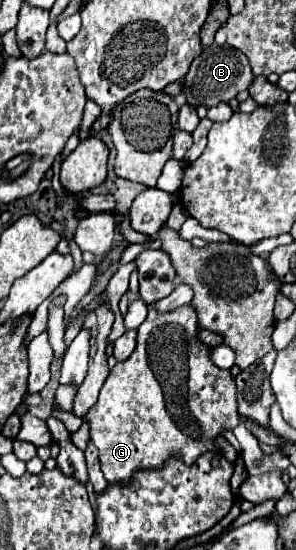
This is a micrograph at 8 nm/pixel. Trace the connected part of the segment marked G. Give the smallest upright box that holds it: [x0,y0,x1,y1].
[84,303,240,483]

